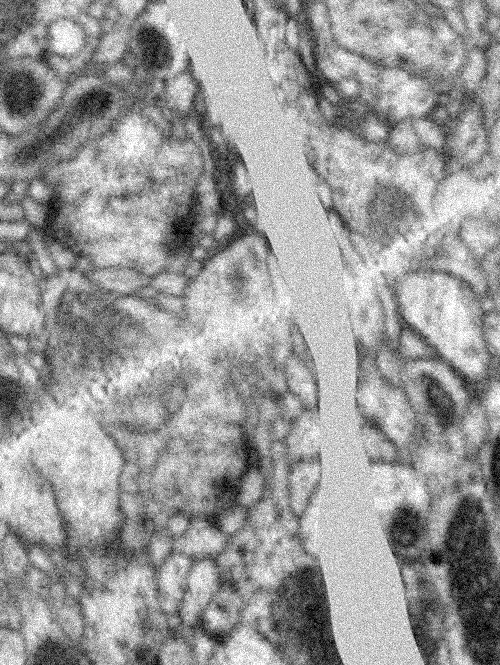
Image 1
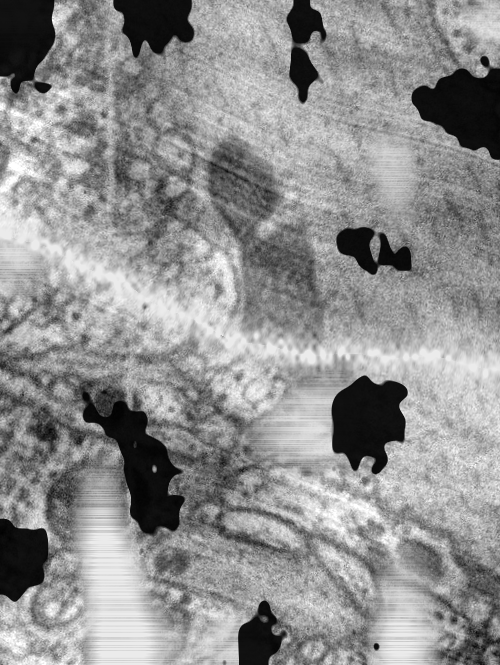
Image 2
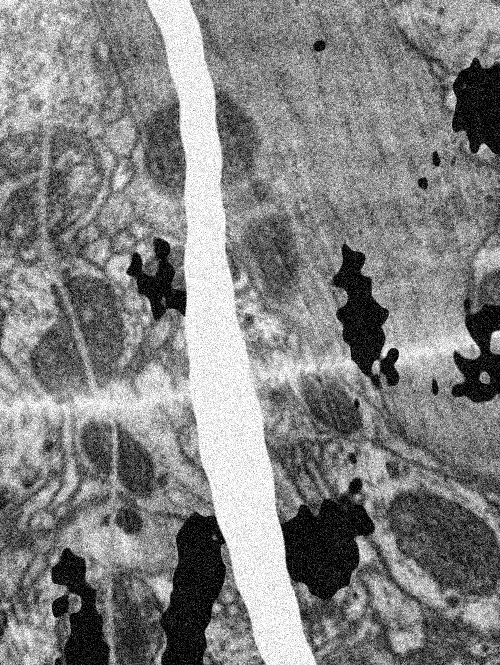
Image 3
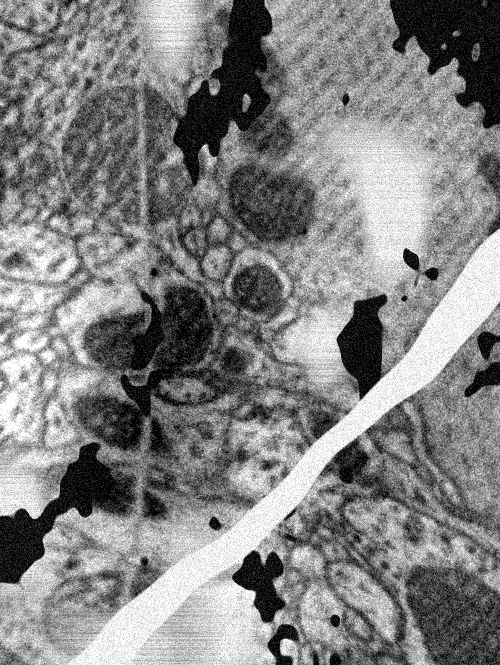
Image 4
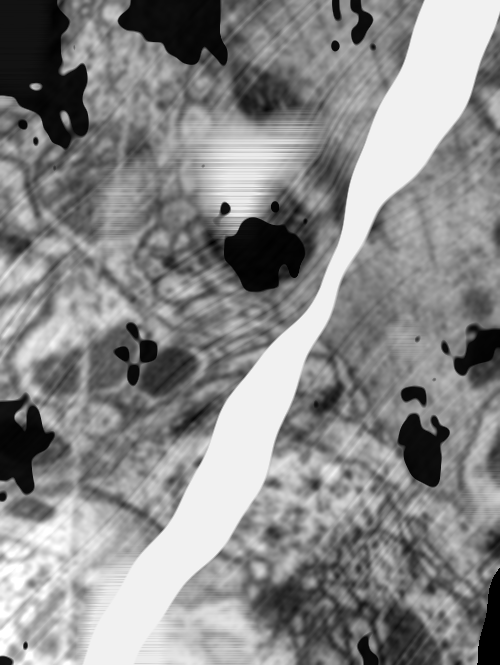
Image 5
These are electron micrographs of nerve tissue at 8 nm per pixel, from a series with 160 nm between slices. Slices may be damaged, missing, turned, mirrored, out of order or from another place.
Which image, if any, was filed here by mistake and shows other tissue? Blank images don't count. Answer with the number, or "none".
1

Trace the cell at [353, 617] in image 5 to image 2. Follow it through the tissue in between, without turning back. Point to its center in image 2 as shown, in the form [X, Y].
[253, 526]

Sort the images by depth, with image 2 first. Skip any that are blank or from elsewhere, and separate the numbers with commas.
2, 3, 4, 5

